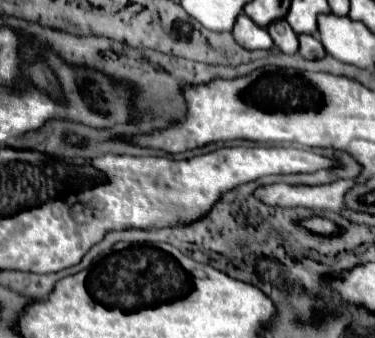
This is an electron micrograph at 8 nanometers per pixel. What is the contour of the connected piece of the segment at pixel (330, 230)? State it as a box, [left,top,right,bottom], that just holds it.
[301,216,341,236]

